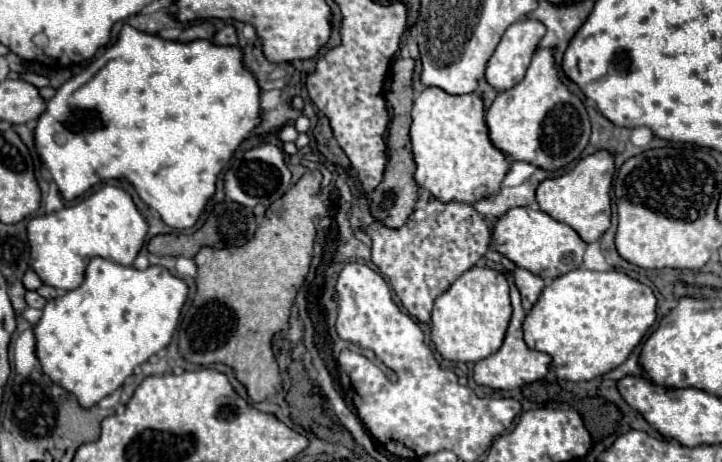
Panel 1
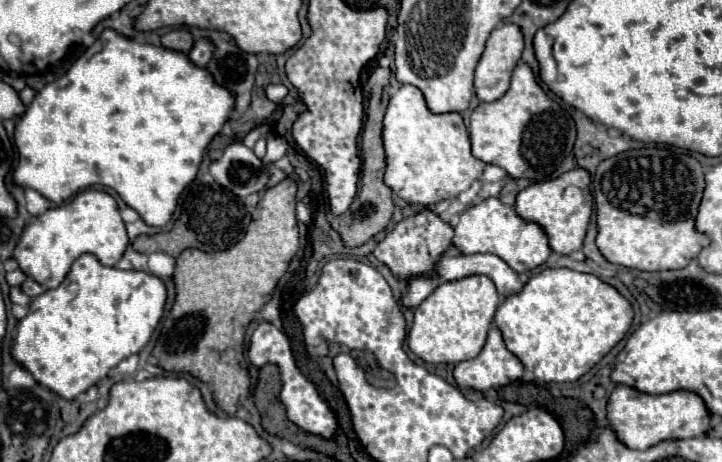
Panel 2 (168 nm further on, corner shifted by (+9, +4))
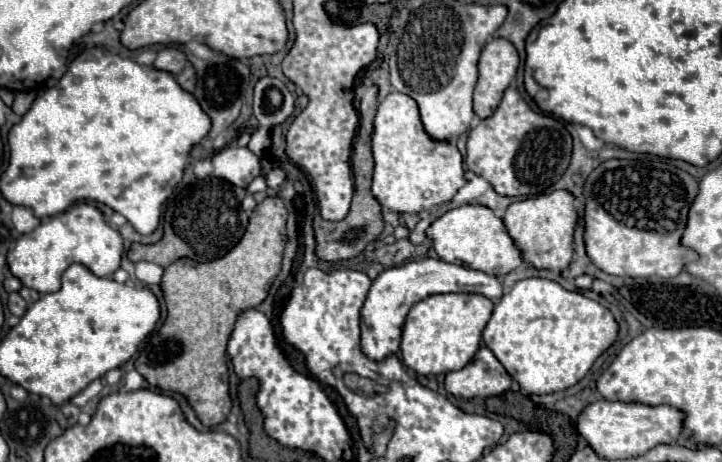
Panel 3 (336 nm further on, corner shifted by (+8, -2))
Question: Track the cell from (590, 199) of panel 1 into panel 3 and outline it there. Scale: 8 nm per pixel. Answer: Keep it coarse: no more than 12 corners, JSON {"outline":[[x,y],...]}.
{"outline":[[565,190],[517,200],[501,220],[537,270],[573,256],[577,210]]}

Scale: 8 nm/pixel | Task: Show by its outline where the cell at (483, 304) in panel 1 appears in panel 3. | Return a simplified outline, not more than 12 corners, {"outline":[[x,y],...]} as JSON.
{"outline":[[477,294],[417,302],[401,358],[417,375],[461,370],[493,304]]}

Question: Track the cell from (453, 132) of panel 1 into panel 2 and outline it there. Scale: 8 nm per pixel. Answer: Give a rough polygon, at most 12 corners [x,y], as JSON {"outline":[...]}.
{"outline":[[412,84],[390,98],[384,182],[434,206],[486,168],[462,114]]}

